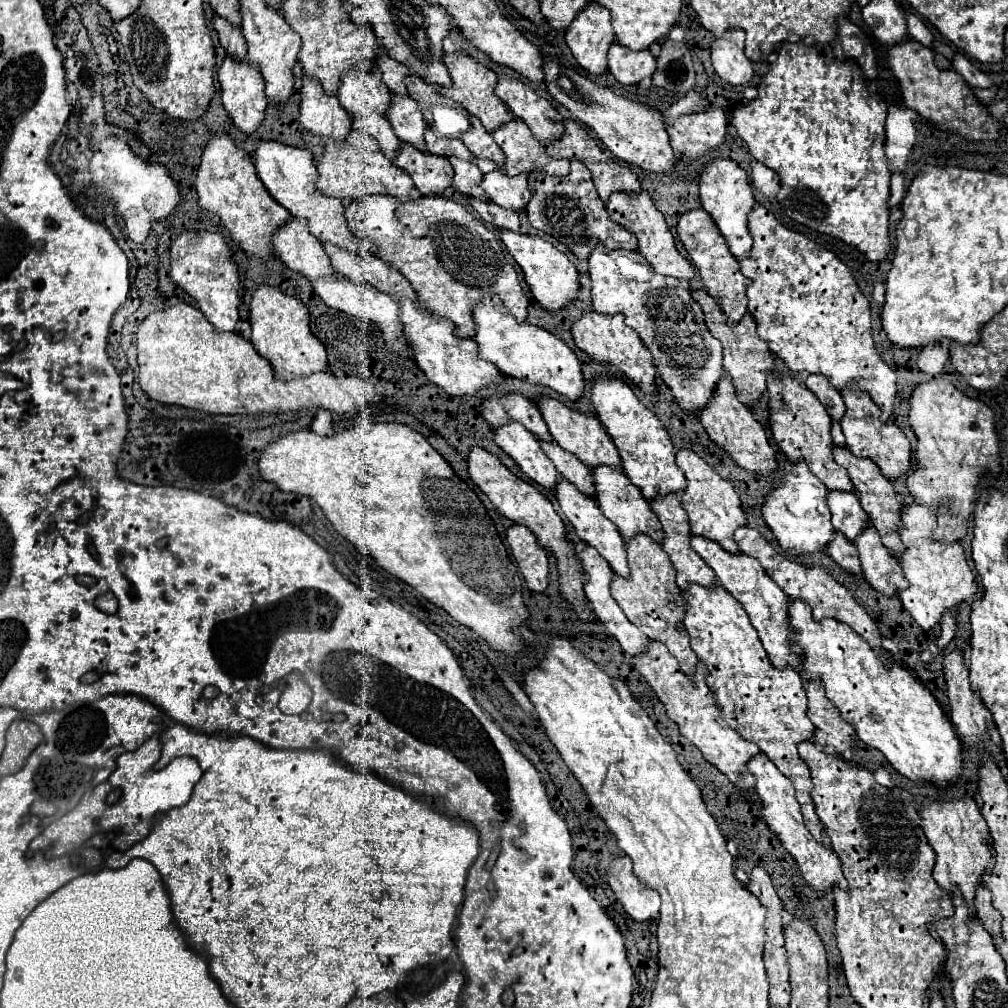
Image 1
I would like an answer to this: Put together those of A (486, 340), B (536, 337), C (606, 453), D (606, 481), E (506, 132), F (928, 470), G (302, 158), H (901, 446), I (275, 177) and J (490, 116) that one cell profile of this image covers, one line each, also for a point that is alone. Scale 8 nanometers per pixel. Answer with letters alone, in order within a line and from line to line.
A B
C
D
E
F
G I
H
J

